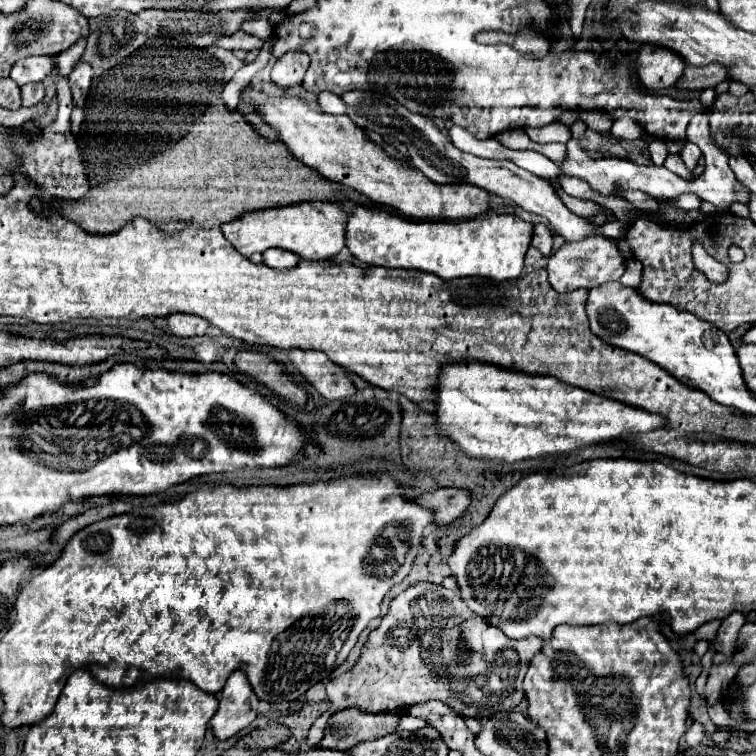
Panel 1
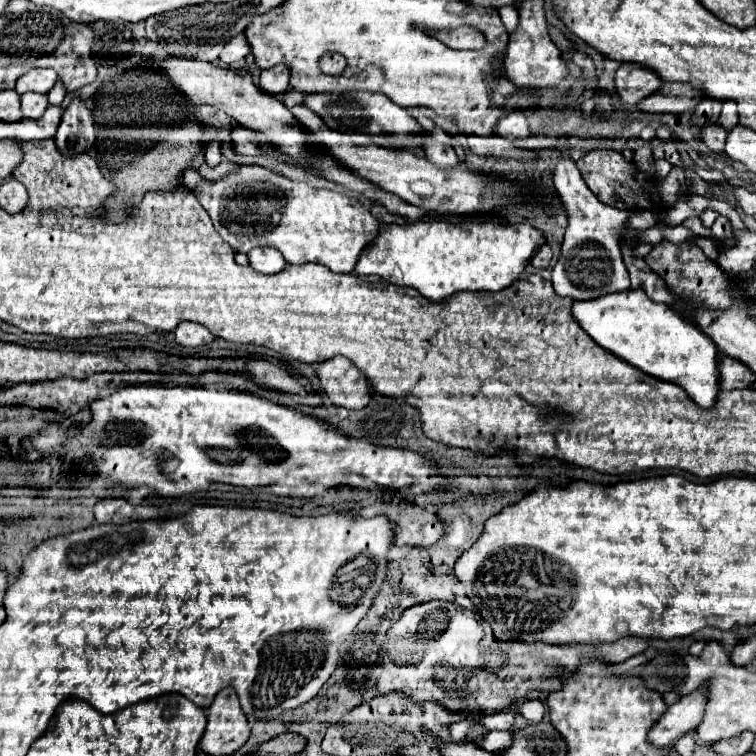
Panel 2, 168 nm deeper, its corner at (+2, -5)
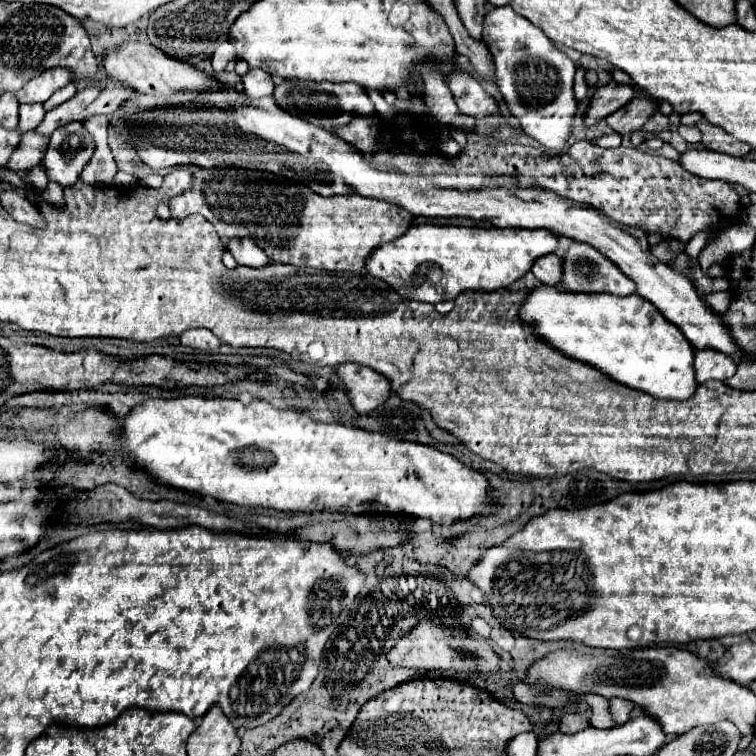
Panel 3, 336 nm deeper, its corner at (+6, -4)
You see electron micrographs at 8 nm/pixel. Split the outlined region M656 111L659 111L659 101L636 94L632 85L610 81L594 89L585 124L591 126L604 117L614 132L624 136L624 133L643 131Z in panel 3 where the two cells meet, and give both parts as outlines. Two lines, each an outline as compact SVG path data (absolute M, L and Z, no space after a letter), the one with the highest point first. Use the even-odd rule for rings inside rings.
M610 81L600 83L593 92L593 97L585 114L585 124L593 125L598 119L612 115L618 108L624 107L636 97L636 89L632 85L625 85Z
M637 94L630 103L618 108L612 115L607 115L605 119L614 132L624 136L624 133L643 131L643 126L656 111L659 111L659 101L654 102Z

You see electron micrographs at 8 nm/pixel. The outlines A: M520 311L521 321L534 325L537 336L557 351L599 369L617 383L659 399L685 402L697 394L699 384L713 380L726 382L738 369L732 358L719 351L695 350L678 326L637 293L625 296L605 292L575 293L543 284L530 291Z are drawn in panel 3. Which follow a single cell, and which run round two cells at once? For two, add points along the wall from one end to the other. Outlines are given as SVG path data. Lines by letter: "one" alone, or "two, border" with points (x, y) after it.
A: two, border (696, 350), (693, 356), (693, 366), (698, 384)

